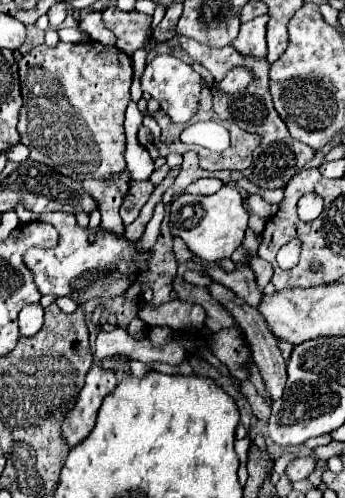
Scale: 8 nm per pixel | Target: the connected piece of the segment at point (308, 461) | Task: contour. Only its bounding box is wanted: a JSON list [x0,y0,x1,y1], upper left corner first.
[285,456,315,482]

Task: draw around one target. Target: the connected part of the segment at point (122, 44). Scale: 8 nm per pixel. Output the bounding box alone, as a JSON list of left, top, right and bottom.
[103,6,151,54]

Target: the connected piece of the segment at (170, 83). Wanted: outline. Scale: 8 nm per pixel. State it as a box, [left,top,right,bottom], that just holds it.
[141,54,207,122]

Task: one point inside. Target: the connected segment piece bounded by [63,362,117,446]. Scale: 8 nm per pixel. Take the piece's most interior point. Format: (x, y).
(79, 422)

